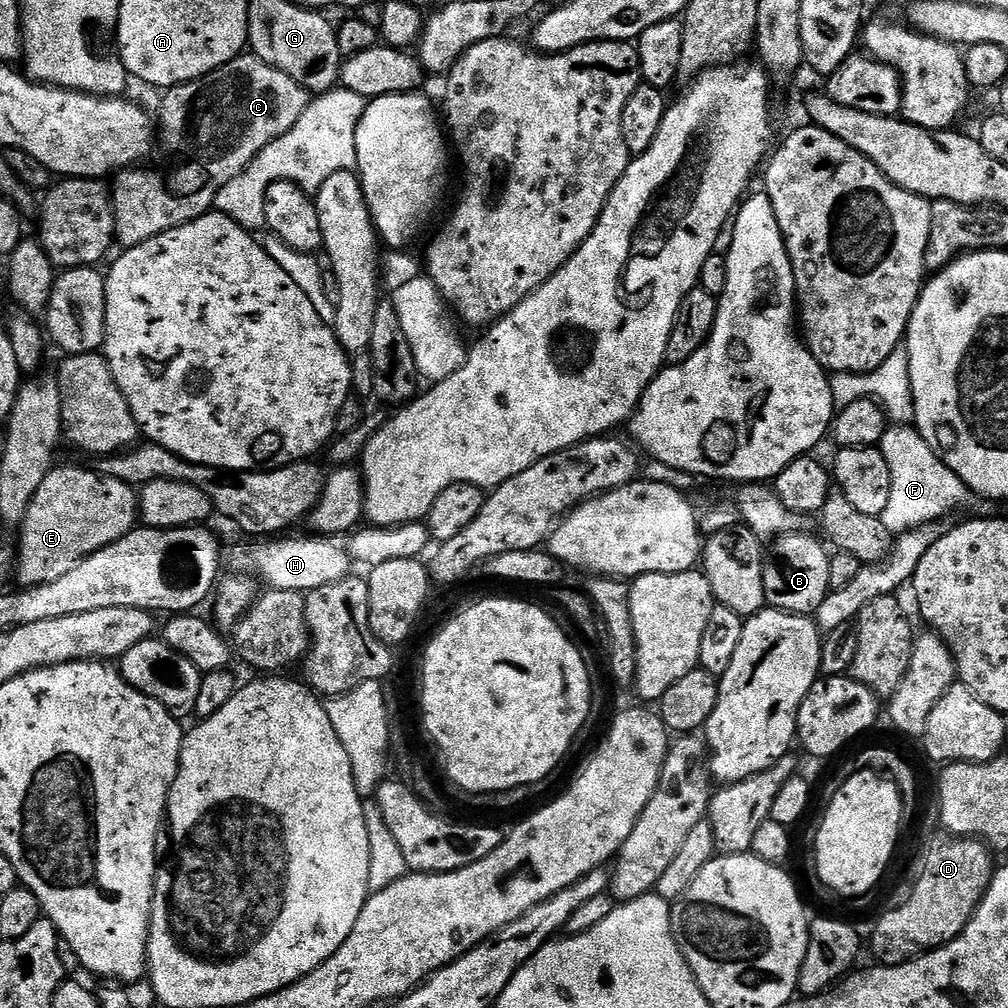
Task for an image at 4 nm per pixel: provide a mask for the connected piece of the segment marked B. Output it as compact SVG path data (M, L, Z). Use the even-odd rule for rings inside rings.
M785 534L775 541L776 564L763 565L764 602L779 612L795 616L812 616L822 606L830 591L830 562L832 556L823 543L805 534Z

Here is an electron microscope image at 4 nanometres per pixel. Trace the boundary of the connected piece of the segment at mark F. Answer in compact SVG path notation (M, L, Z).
M889 427L884 437L880 439L878 447L880 453L886 458L886 466L890 466L890 503L879 517L889 534L909 532L911 528L917 528L923 524L943 521L945 519L943 516L950 515L955 508L966 507L971 500L974 500L972 489L964 485L962 478L958 478L958 474L954 474L950 466L946 466L946 462L941 460L939 454L924 441L915 427Z

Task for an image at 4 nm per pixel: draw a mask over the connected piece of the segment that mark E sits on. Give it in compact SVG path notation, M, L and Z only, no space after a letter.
M53 467L46 474L46 482L38 486L38 494L34 494L30 510L26 510L26 518L18 528L20 542L18 541L14 576L16 580L21 580L19 583L25 588L62 578L66 570L70 570L90 554L118 542L138 524L138 492L133 485L118 478L101 475L96 470L91 472L88 468L60 467Z

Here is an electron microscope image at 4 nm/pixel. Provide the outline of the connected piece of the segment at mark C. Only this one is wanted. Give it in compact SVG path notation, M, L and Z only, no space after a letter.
M251 54L234 57L229 64L222 65L209 76L191 80L189 84L179 84L167 89L160 100L160 120L158 116L158 144L165 148L176 161L168 168L168 173L151 172L148 166L133 166L117 175L110 184L112 209L116 219L115 241L125 250L138 246L166 230L174 230L186 222L194 222L199 216L213 211L218 190L226 182L238 178L250 162L274 138L282 138L298 118L308 109L310 94L290 74L282 74L274 66L262 62Z

